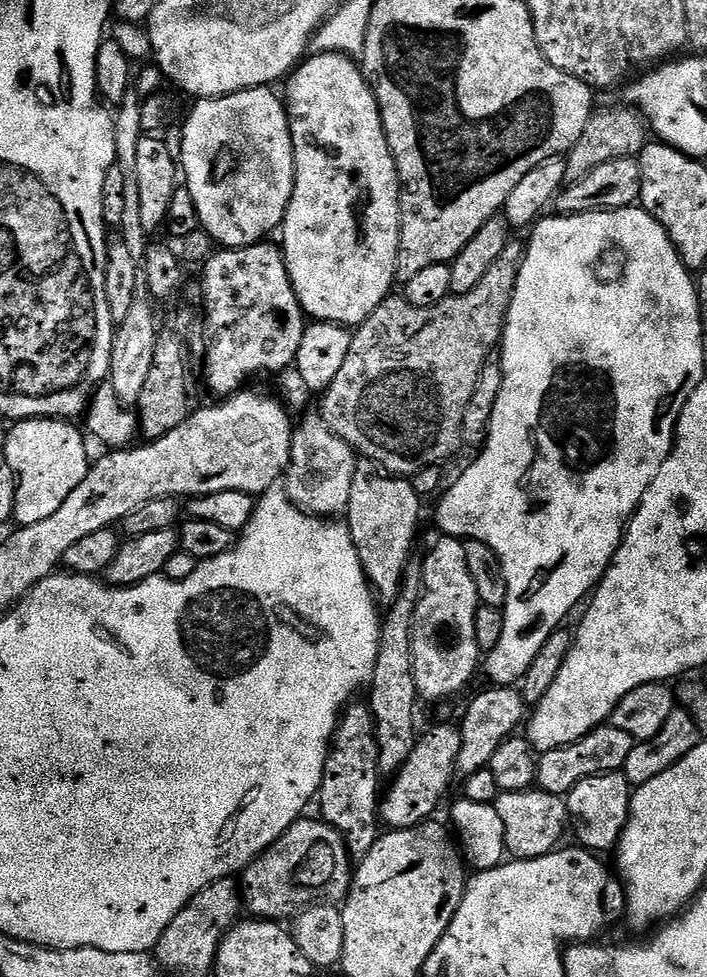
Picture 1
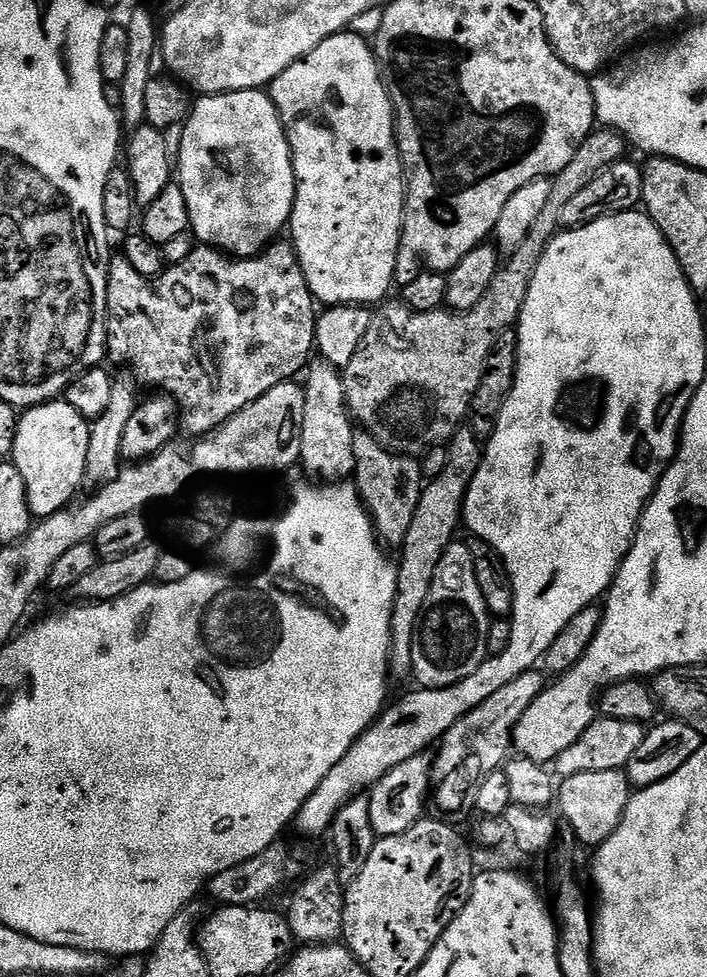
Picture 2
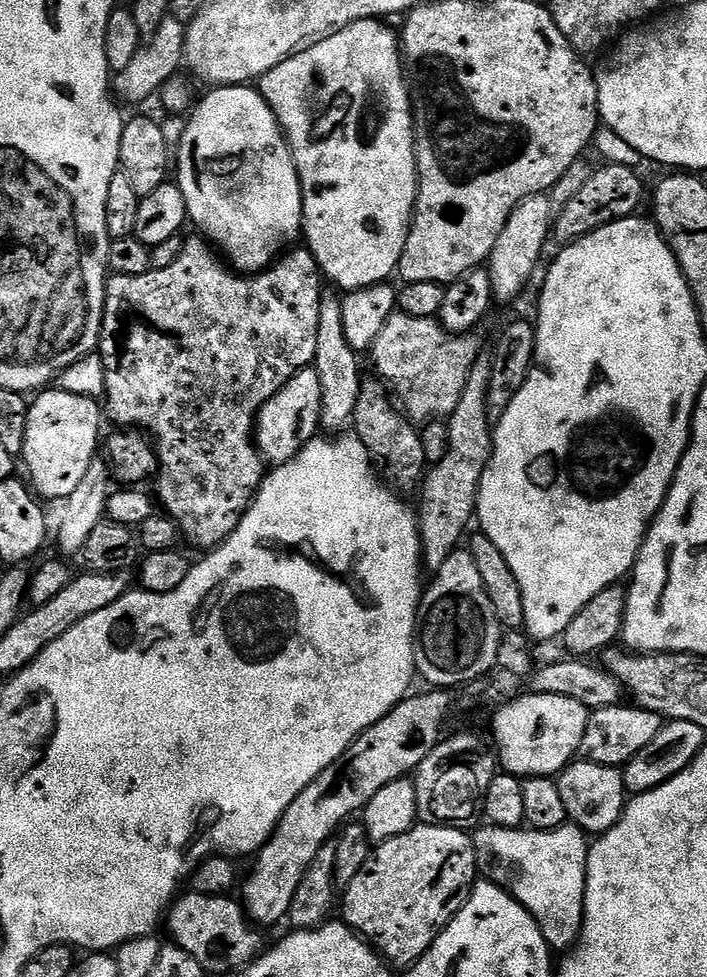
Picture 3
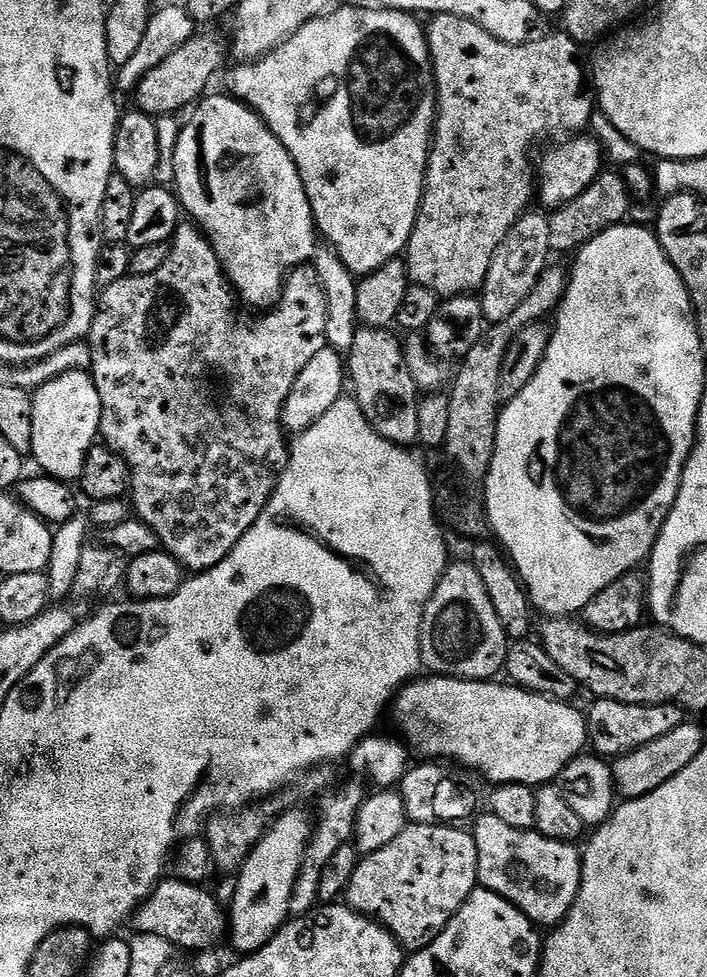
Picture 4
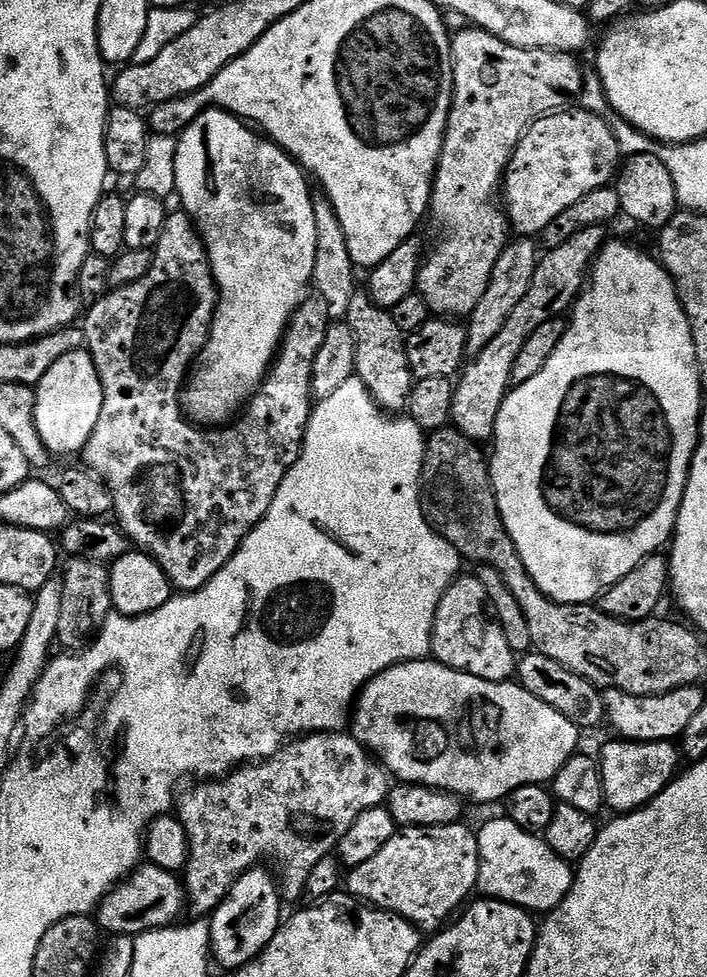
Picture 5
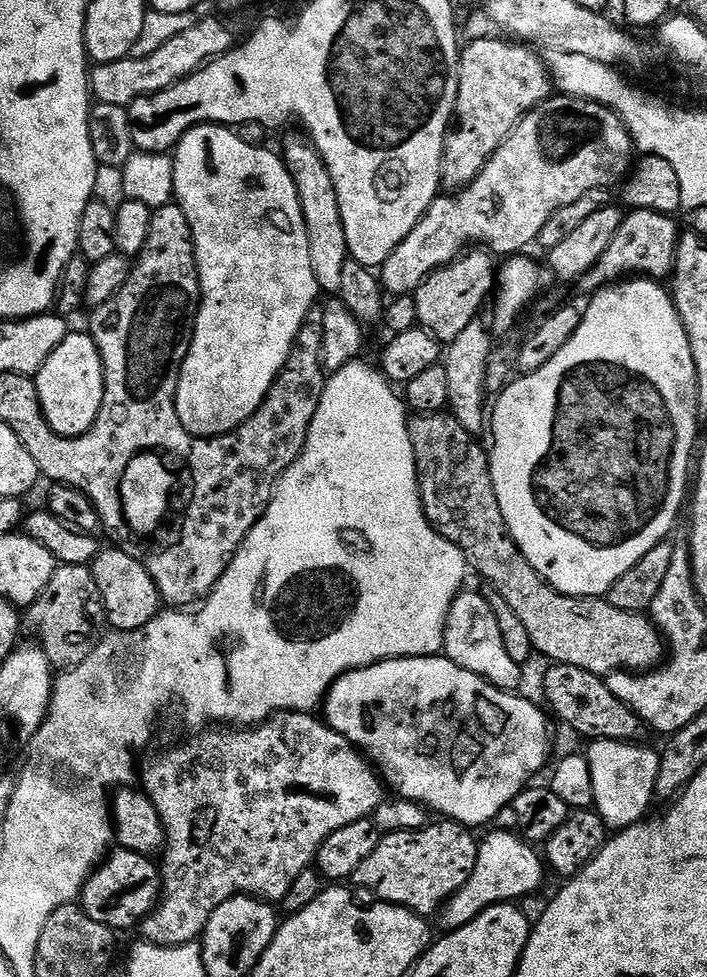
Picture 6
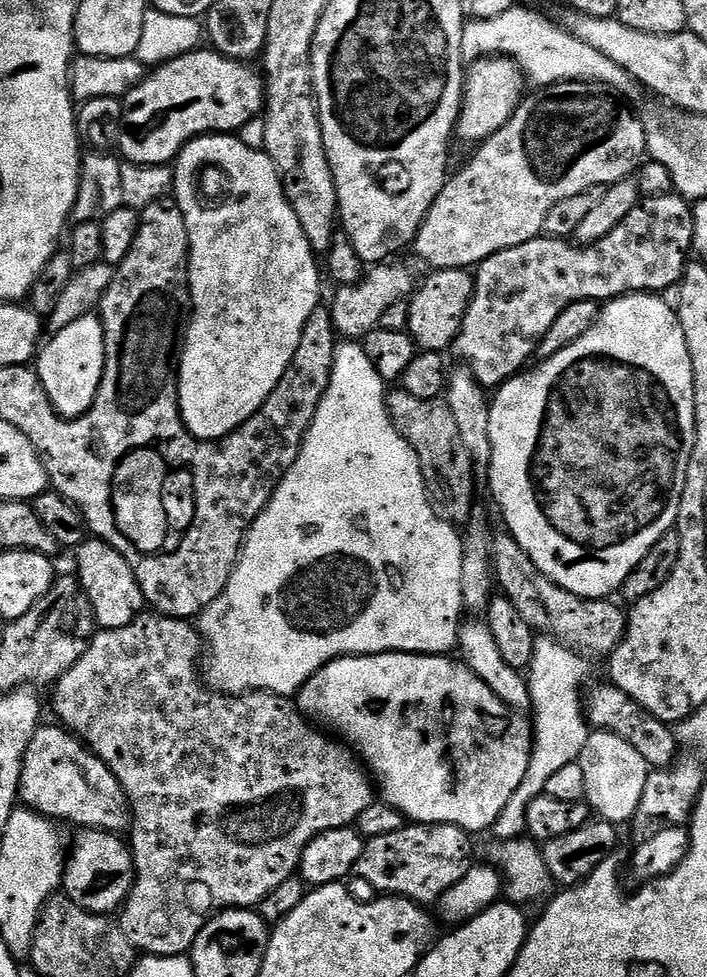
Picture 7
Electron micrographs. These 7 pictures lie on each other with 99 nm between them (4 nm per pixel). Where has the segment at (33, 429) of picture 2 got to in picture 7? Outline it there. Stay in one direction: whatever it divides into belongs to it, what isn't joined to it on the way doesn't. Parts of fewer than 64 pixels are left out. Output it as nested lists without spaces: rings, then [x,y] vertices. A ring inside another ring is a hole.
[[[99,315],[83,316],[78,322],[70,322],[66,330],[55,333],[51,339],[39,349],[34,367],[56,413],[67,420],[77,420],[90,410],[102,382],[104,324]]]

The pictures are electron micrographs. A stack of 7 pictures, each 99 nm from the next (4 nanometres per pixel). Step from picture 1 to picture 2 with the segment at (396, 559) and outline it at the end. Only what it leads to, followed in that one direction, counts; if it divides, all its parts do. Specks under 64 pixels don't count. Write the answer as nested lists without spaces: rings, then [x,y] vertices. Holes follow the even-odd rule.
[[[354,431],[354,462],[356,470],[354,483],[360,493],[360,501],[372,519],[376,529],[376,539],[385,549],[396,550],[410,530],[414,510],[418,510],[420,495],[424,493],[426,477],[419,459],[411,456],[399,456],[397,452],[386,450],[369,432]]]

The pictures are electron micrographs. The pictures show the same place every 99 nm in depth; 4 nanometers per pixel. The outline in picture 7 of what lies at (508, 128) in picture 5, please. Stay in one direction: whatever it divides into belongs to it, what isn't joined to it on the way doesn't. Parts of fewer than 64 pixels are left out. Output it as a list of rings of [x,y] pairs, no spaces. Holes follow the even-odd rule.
[[[507,56],[481,58],[467,69],[464,81],[464,102],[460,105],[460,118],[456,122],[455,135],[471,146],[479,146],[495,132],[502,130],[506,122],[518,110],[526,95],[526,77],[519,64]],[[462,268],[432,270],[427,274],[429,276],[419,281],[408,300],[410,322],[407,331],[419,351],[444,354],[447,348],[449,351],[455,345],[462,330],[462,320],[466,318],[476,282],[473,273]]]

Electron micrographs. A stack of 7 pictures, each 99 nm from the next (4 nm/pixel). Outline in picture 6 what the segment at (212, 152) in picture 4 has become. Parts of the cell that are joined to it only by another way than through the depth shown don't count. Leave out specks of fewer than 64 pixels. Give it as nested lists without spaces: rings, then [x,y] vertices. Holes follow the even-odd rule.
[[[200,124],[197,128],[191,128],[176,145],[173,170],[174,200],[186,214],[186,222],[190,222],[192,241],[196,247],[196,269],[200,275],[200,309],[196,315],[196,325],[192,331],[188,353],[176,378],[176,413],[182,426],[191,436],[225,436],[226,433],[233,432],[239,424],[250,419],[258,410],[258,406],[262,406],[272,383],[286,366],[310,310],[317,307],[316,296],[321,295],[321,290],[314,278],[314,266],[310,266],[310,246],[306,238],[306,222],[302,218],[302,202],[298,198],[294,178],[290,178],[283,159],[277,153],[275,156],[268,146],[247,144],[240,137],[239,131],[231,127]]]

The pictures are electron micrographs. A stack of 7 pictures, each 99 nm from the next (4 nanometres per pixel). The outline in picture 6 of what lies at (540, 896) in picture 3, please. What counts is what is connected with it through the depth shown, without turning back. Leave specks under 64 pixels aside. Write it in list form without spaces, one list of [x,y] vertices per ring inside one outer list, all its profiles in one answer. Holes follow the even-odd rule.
[[[492,830],[485,840],[479,841],[474,874],[470,874],[466,886],[458,889],[435,913],[435,927],[440,927],[439,931],[447,934],[466,926],[494,904],[520,902],[523,896],[534,895],[544,884],[544,872],[546,864],[541,853],[527,840],[512,830]]]

